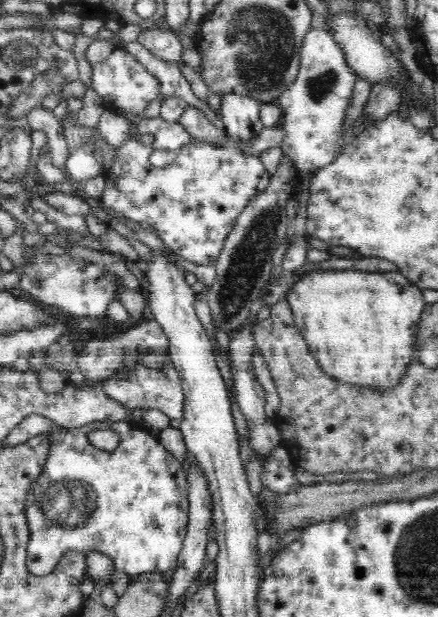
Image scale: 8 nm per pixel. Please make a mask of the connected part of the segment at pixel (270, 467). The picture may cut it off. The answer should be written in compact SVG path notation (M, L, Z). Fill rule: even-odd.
M284 447L273 449L273 453L263 463L263 471L260 476L263 488L277 493L293 491L301 484L295 476L296 465L289 460L289 452Z

